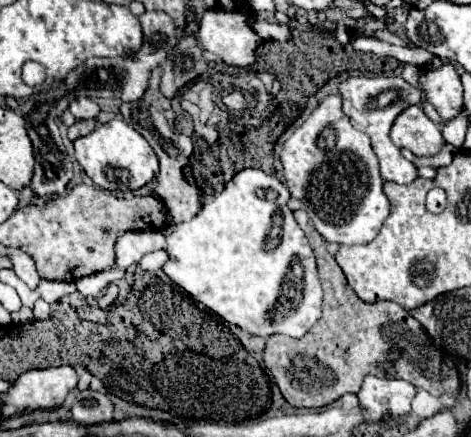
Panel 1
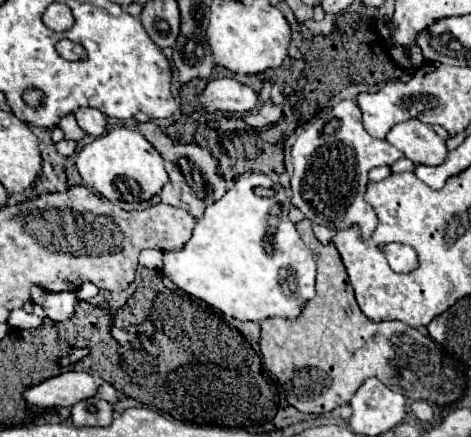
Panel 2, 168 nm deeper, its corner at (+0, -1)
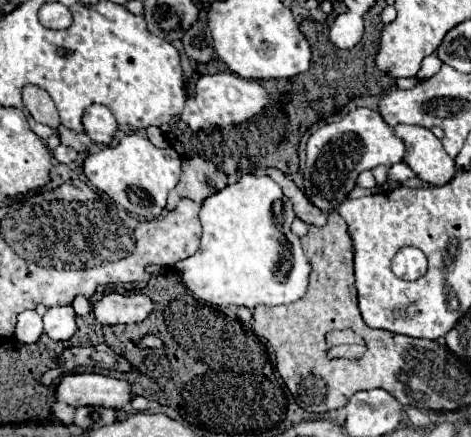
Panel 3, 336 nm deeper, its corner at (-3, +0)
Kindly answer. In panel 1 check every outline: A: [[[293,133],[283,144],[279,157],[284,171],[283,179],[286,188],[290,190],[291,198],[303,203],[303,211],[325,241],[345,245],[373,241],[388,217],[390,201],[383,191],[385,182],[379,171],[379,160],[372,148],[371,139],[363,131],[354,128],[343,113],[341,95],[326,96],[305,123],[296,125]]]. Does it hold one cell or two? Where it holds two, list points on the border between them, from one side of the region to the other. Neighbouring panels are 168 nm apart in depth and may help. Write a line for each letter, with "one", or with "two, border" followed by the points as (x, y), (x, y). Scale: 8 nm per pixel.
A: one

